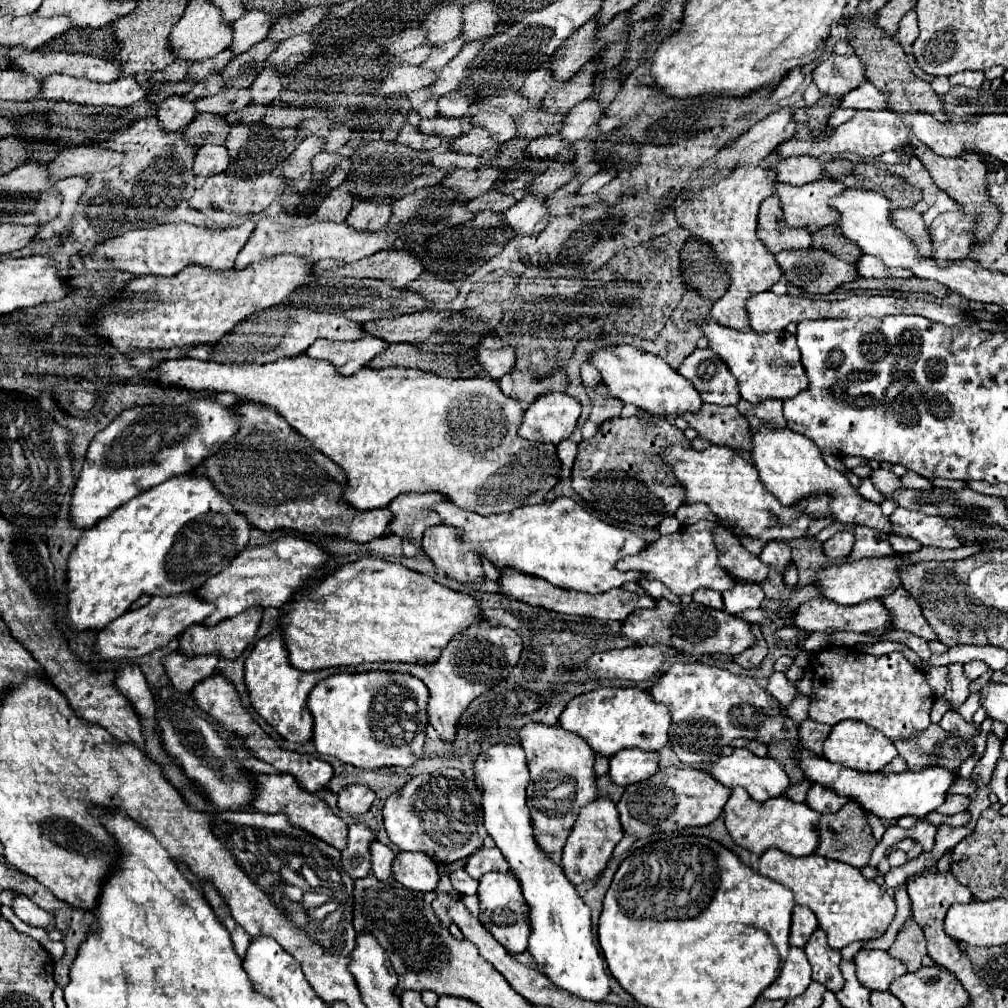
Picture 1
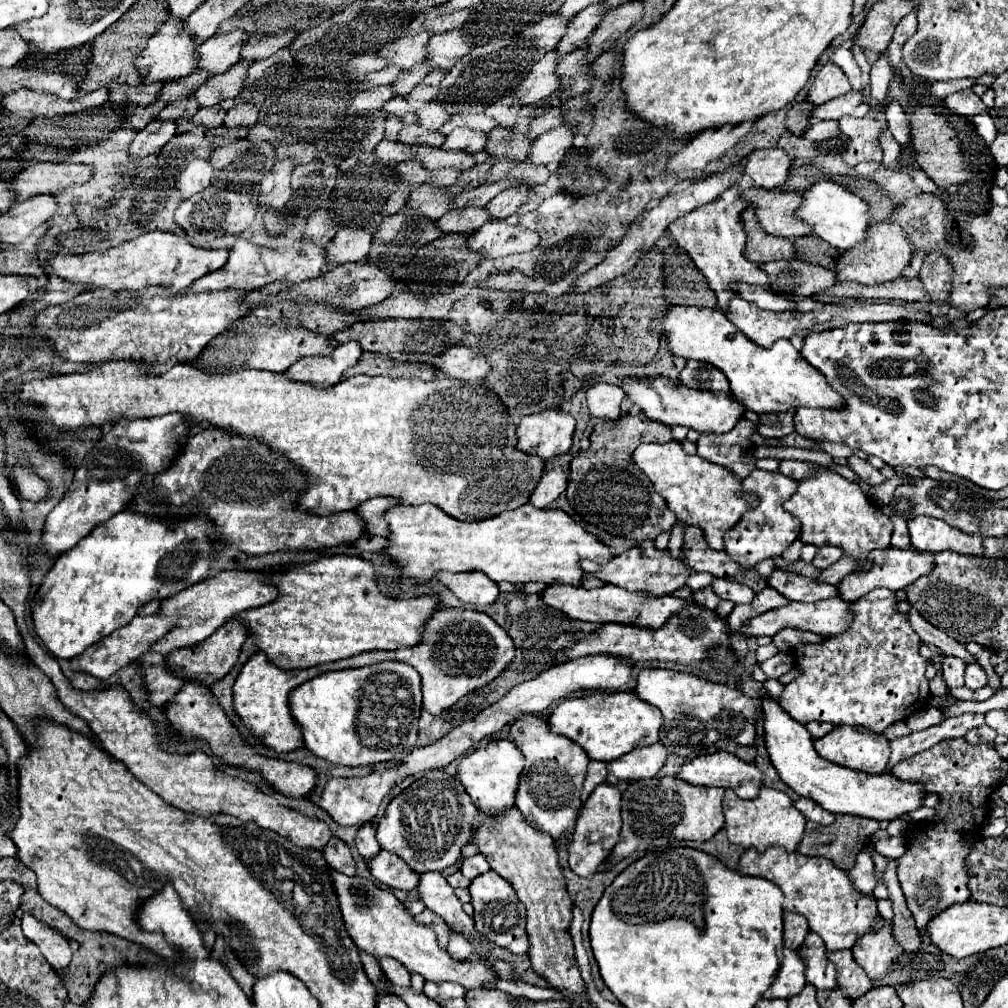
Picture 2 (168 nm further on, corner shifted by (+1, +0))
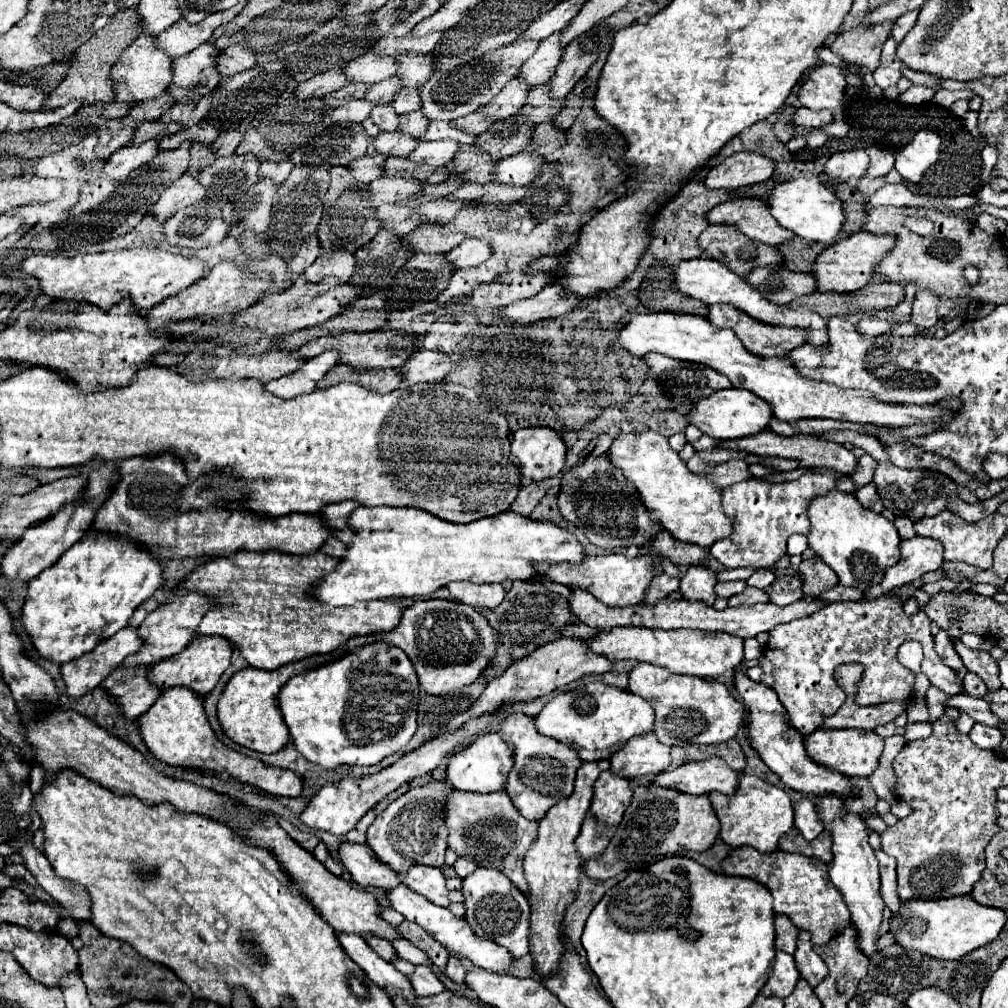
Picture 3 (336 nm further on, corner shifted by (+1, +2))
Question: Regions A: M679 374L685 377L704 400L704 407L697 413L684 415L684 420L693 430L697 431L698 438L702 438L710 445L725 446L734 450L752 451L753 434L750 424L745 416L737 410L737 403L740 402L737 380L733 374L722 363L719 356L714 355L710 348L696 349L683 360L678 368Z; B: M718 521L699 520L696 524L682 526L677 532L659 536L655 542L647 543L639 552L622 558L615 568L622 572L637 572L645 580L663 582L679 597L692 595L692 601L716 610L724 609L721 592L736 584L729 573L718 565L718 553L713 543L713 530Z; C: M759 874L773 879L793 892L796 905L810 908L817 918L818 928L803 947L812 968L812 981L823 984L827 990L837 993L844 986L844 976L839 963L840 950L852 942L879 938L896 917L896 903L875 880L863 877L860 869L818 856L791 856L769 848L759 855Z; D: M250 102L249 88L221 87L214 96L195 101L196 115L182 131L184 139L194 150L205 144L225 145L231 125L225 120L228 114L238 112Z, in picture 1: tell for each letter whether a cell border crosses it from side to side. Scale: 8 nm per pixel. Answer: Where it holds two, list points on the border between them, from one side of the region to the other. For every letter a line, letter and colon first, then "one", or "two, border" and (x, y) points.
A: two, border (704, 403), (709, 402), (721, 406), (735, 407)
B: two, border (720, 592), (708, 587), (701, 587), (692, 595)
C: two, border (818, 928), (824, 932), (826, 942), (839, 951)
D: two, border (196, 115), (210, 112), (224, 117)

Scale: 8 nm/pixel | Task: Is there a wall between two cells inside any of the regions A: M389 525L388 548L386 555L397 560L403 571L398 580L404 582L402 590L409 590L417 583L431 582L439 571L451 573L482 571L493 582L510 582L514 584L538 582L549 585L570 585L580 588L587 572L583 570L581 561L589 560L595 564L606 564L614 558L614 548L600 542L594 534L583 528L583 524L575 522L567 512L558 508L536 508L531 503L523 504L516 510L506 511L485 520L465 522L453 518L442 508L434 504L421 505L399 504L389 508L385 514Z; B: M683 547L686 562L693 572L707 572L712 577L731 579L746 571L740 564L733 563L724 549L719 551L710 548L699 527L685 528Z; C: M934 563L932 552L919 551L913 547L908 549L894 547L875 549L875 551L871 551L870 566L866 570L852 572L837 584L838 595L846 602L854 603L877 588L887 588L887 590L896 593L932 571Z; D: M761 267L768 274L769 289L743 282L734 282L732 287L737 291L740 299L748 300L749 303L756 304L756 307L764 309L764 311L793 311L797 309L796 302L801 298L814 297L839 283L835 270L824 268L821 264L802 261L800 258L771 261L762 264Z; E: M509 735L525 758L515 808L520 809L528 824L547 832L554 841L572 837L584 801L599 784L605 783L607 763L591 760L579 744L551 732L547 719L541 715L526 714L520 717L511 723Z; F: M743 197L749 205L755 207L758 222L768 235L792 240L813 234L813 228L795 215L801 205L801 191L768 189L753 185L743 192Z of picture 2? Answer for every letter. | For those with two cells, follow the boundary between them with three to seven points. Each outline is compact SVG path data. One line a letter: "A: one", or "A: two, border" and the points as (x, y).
A: one
B: one
C: one
D: two, border (768, 289), (782, 295), (796, 301)
E: two, border (591, 760), (587, 766), (580, 794), (583, 801)
F: one

